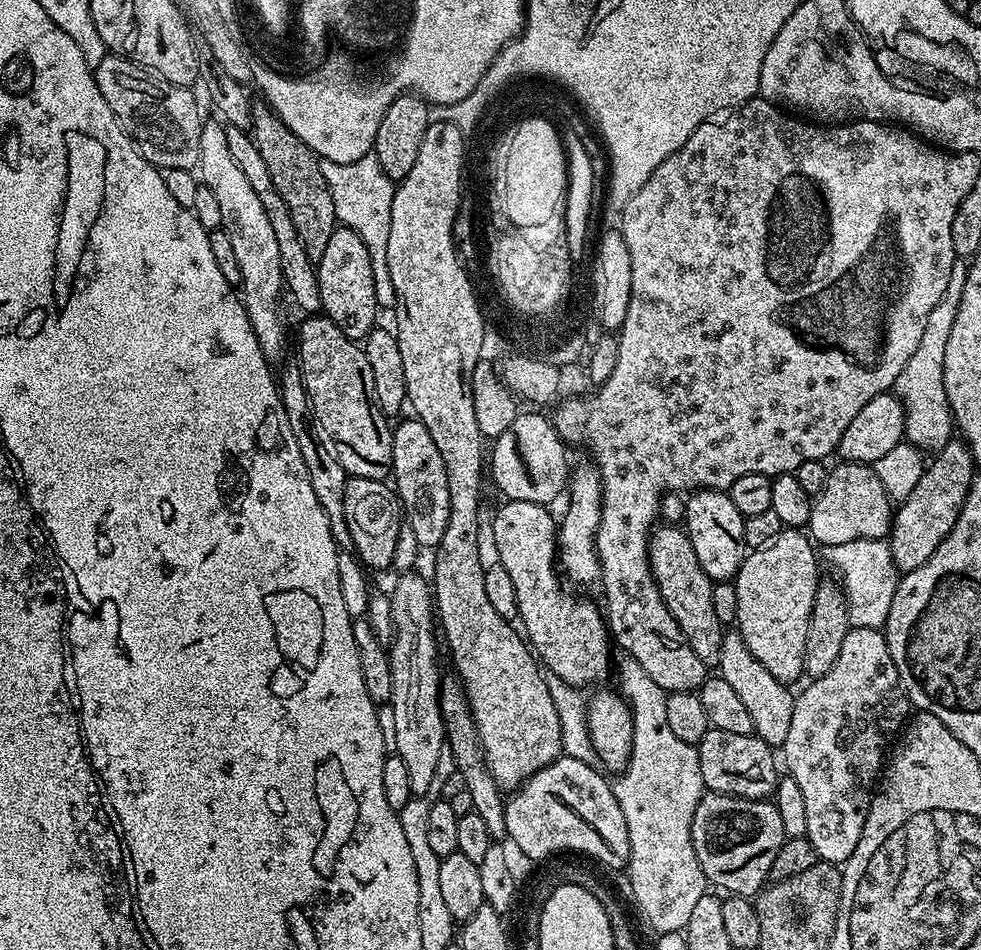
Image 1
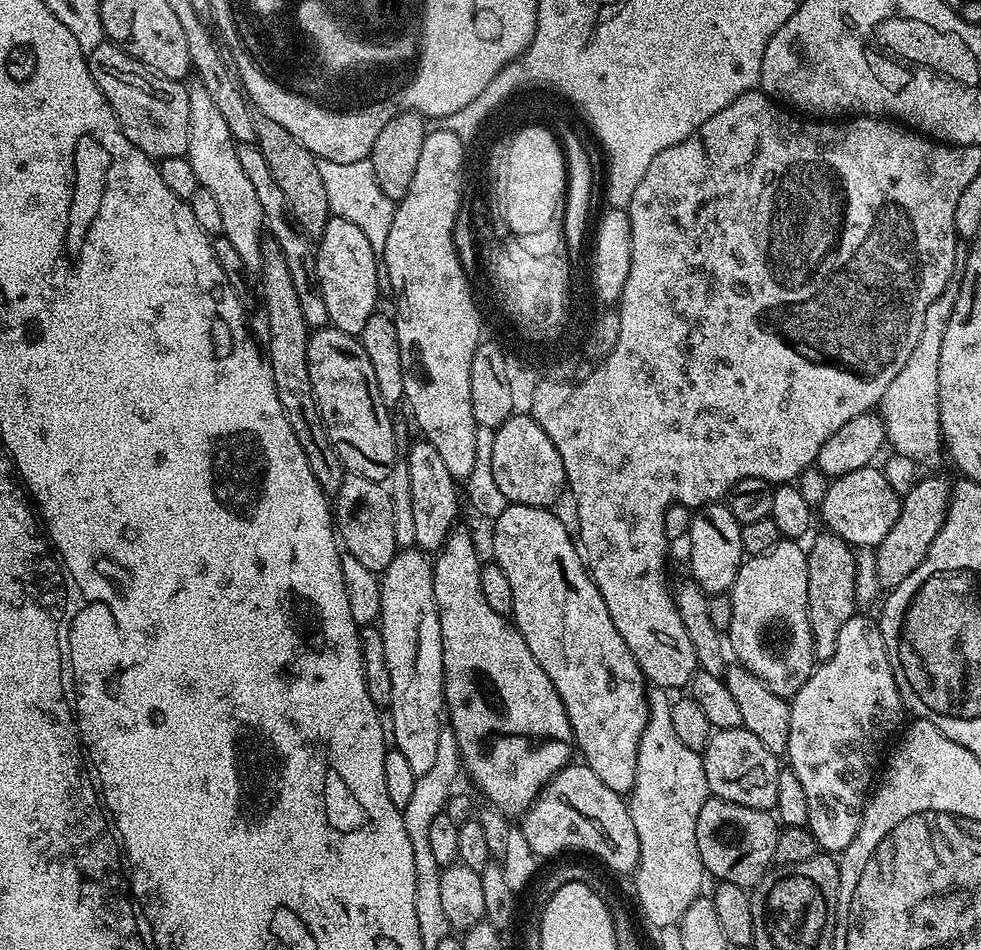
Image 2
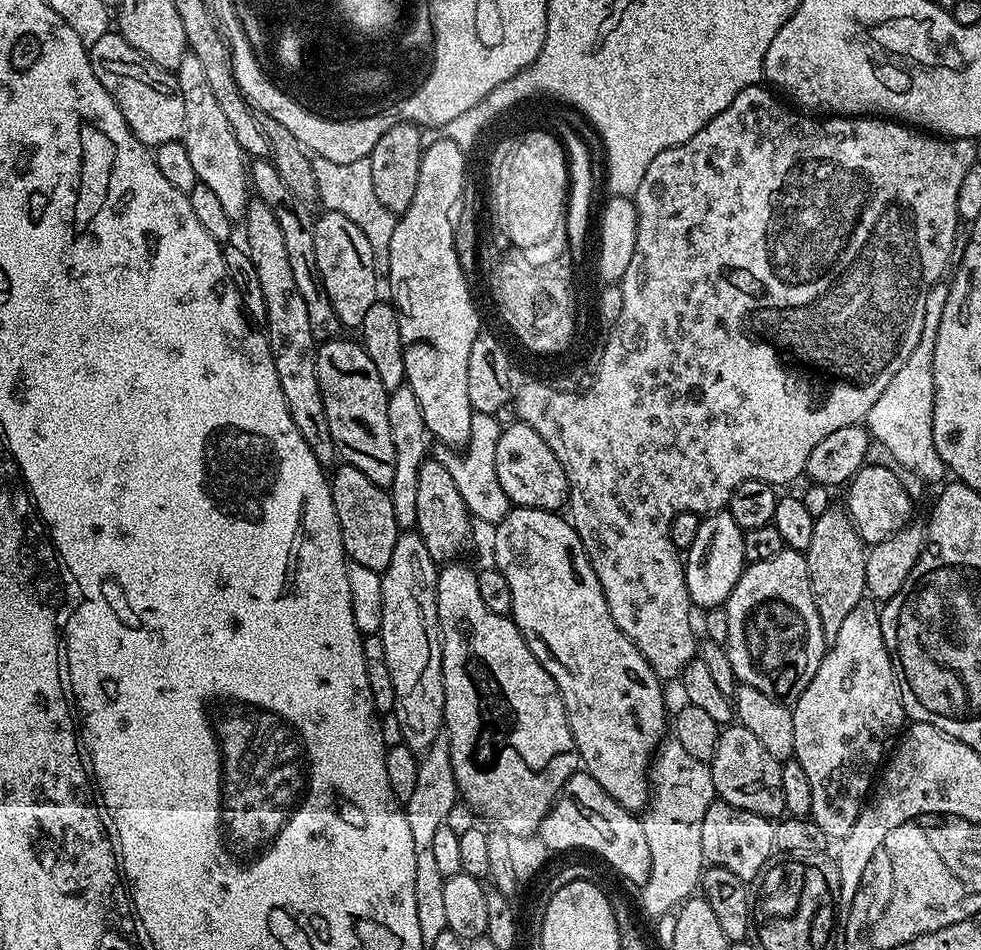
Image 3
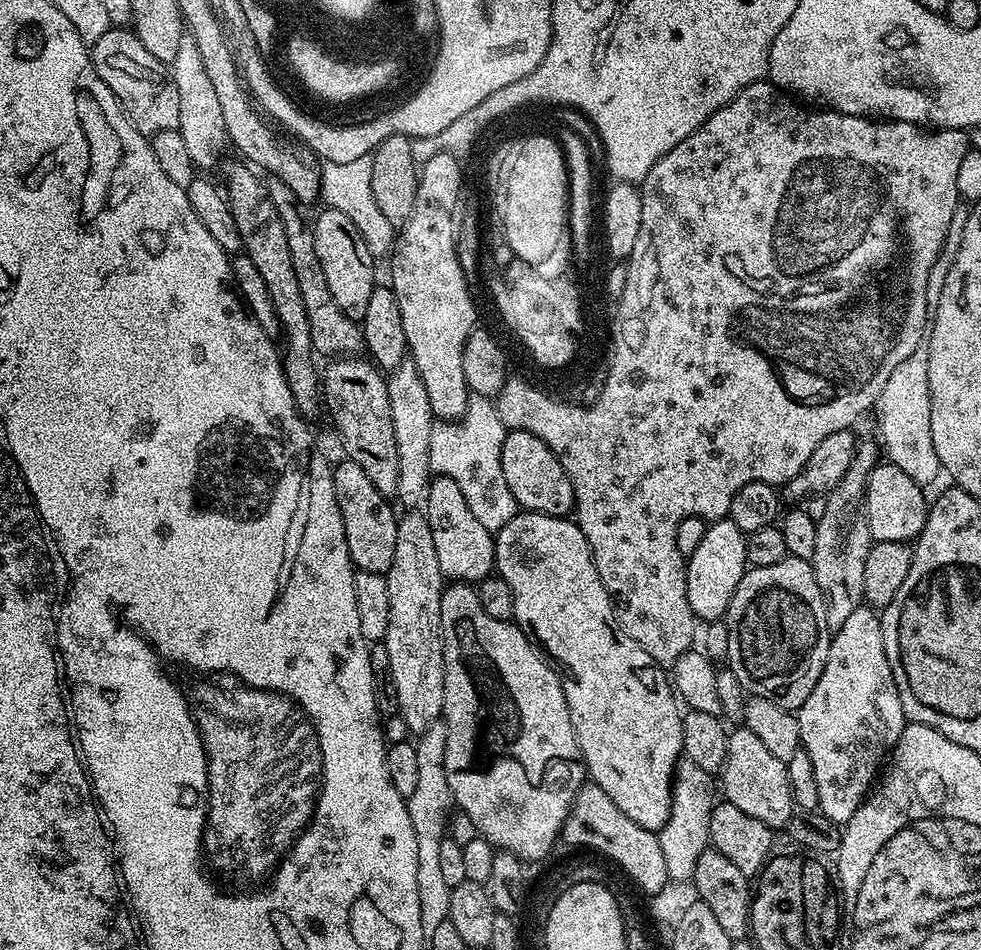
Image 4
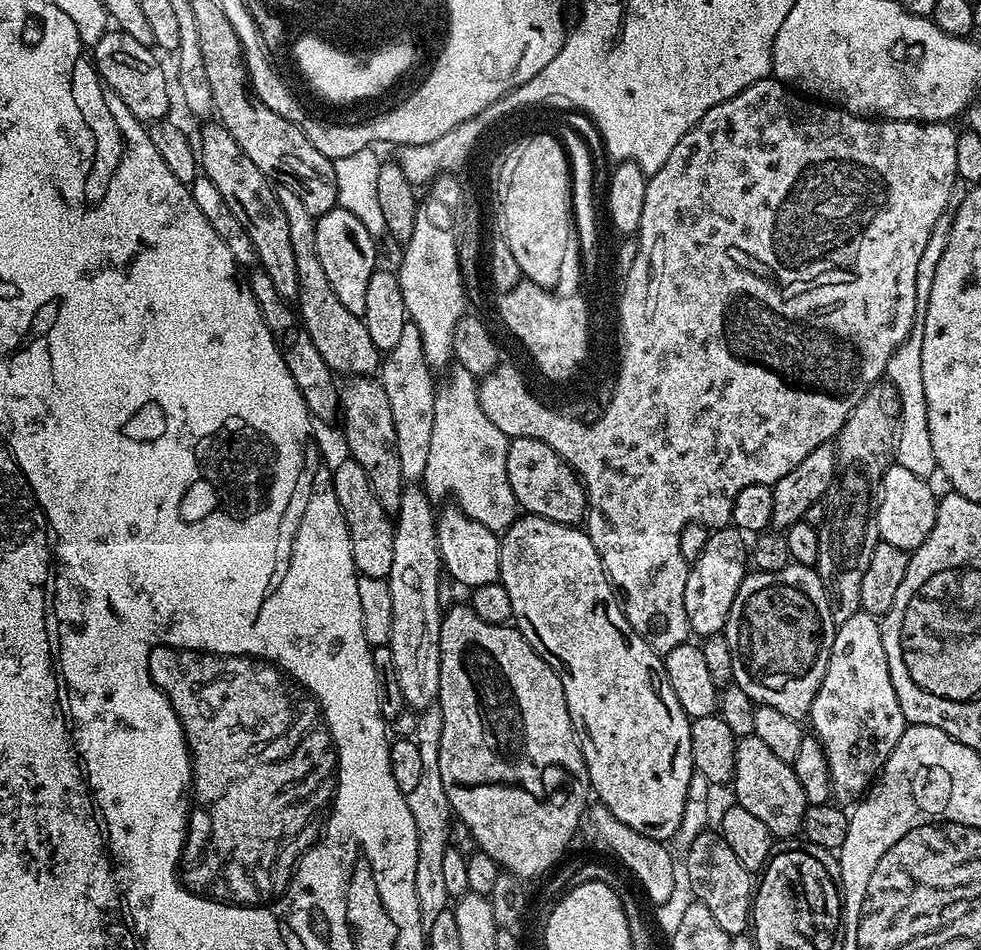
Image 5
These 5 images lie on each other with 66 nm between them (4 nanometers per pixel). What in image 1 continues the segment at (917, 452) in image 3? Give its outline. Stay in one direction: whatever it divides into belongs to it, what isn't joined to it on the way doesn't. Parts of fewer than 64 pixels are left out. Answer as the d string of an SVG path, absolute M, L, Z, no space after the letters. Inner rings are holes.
M927 333L914 354L910 354L910 362L902 366L902 374L898 374L894 385L895 395L904 405L904 440L928 454L939 452L954 436L954 421L944 385L945 342L945 337Z

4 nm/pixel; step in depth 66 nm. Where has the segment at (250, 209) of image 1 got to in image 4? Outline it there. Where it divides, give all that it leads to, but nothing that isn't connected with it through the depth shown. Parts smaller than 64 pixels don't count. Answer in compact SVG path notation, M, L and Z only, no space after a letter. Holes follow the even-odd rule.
M187 30L178 41L178 50L174 53L170 71L174 78L174 86L178 89L180 133L197 169L208 170L204 168L214 167L220 160L220 151L229 147L226 121L222 119L222 105L219 104L218 94L206 75L198 45L194 42L194 34Z

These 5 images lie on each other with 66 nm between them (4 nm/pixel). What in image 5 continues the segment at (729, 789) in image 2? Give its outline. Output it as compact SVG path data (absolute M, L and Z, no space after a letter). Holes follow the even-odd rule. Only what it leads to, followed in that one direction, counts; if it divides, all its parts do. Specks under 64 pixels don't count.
M741 736L736 742L736 761L734 762L734 774L730 791L736 795L735 803L741 808L750 810L754 818L758 818L766 825L766 830L770 830L773 837L792 838L800 832L800 827L804 821L804 815L808 809L809 802L806 794L802 790L802 784L798 782L796 771L791 764L782 762L782 758L776 757L769 748L762 743L762 738L757 736Z

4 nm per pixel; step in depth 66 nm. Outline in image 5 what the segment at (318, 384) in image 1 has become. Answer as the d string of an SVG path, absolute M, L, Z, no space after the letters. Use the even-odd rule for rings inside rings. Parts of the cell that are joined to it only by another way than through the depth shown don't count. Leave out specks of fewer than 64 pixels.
M354 376L347 381L348 385L340 388L340 416L344 420L344 440L348 443L347 455L366 470L366 478L370 478L370 486L378 502L382 502L382 510L394 514L402 502L402 494L406 482L402 478L402 466L398 463L398 438L394 434L394 414L390 410L390 398L386 398L386 390L379 379L367 376Z

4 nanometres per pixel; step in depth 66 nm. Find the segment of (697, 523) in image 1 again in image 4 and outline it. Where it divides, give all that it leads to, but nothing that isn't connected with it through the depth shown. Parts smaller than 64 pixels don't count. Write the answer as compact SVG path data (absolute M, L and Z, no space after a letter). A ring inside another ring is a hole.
M714 520L709 523L698 550L694 550L694 554L687 557L686 602L690 602L690 610L697 621L711 622L727 617L734 590L738 590L738 582L742 582L750 567L746 558L747 541L746 533L738 530L732 520Z

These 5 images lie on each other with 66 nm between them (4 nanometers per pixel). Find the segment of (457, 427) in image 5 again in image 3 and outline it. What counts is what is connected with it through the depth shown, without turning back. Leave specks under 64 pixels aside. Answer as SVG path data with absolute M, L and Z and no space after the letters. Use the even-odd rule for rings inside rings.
M475 413L470 422L470 438L462 451L457 454L452 450L444 450L438 456L442 466L450 470L450 478L454 478L454 486L458 486L458 494L462 494L462 502L466 502L469 513L477 521L485 520L489 526L499 524L510 510L506 490L502 490L502 482L498 482L498 470L494 470L494 450L502 427L501 421L498 421L496 416Z

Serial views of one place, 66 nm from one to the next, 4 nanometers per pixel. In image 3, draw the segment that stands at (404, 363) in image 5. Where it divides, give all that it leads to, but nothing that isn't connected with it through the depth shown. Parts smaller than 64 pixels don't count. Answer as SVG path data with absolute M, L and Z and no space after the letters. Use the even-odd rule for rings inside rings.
M407 386L395 388L388 394L388 417L390 418L390 438L394 438L394 482L390 495L394 502L394 518L402 530L416 527L418 518L418 470L429 455L428 440L430 433L422 418L422 406L418 406L418 398L414 398L414 390Z

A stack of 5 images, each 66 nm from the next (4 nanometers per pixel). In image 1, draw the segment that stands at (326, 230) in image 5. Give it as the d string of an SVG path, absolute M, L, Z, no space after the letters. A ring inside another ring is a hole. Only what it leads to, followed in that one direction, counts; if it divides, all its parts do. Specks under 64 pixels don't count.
M337 227L315 269L323 315L333 320L338 330L342 330L342 334L351 340L363 341L377 327L378 305L374 294L374 270L362 238L358 238L351 228Z

